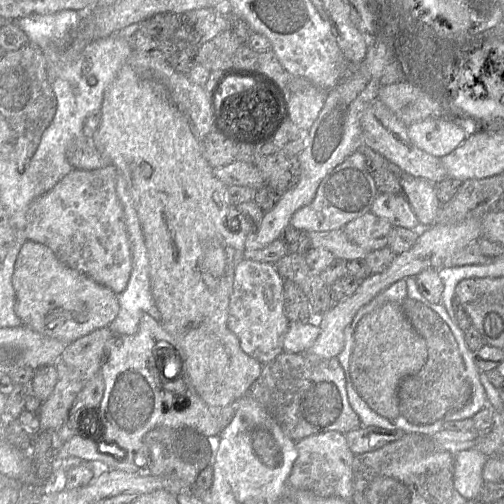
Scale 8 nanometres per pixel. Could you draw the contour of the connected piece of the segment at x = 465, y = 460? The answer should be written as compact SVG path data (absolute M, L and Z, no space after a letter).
M477 449L462 450L454 455L453 484L465 499L477 499L484 483L483 468L488 457Z

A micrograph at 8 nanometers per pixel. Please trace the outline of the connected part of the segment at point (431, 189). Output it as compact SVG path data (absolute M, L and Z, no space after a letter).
M403 173L402 195L415 212L421 227L431 226L443 205L437 198L435 184Z

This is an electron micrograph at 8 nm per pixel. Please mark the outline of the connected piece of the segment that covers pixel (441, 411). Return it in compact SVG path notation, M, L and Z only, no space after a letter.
M408 297L400 305L412 327L426 342L427 361L418 372L400 382L399 412L410 423L433 424L459 411L469 401L471 386L467 380L465 363L453 334L436 312Z

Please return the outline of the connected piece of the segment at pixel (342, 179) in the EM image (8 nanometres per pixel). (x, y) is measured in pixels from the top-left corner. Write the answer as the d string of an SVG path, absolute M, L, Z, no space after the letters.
M359 149L349 155L322 180L313 201L293 214L290 226L306 232L343 229L350 221L370 212L379 193L369 172L365 155Z

